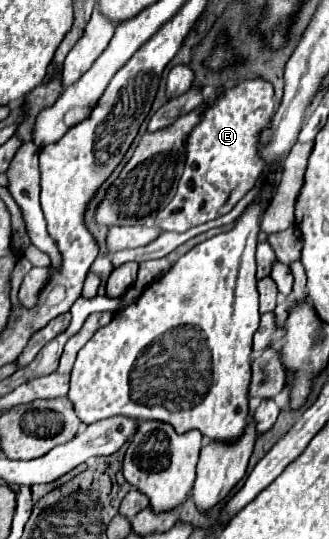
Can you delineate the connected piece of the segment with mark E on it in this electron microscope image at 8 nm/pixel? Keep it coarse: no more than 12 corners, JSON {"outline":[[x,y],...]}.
{"outline":[[273,86],[227,88],[187,138],[155,218],[187,232],[223,216],[265,168]]}

